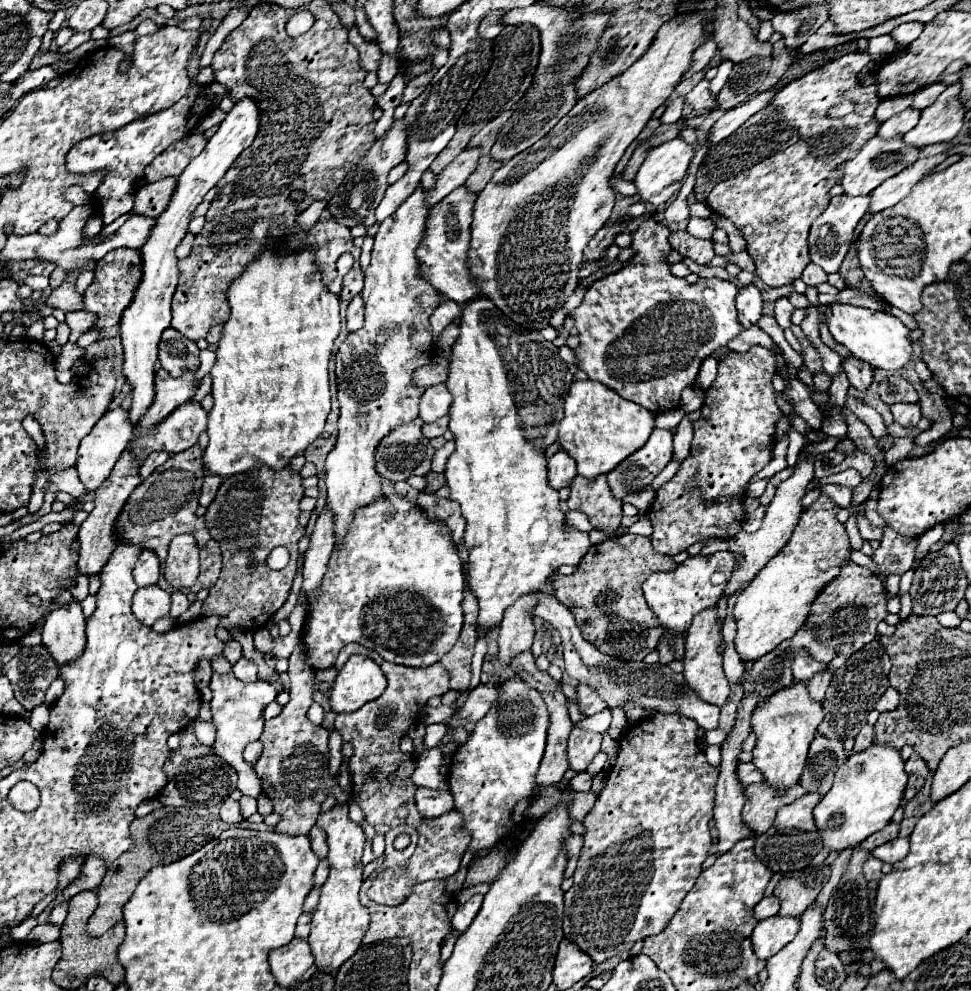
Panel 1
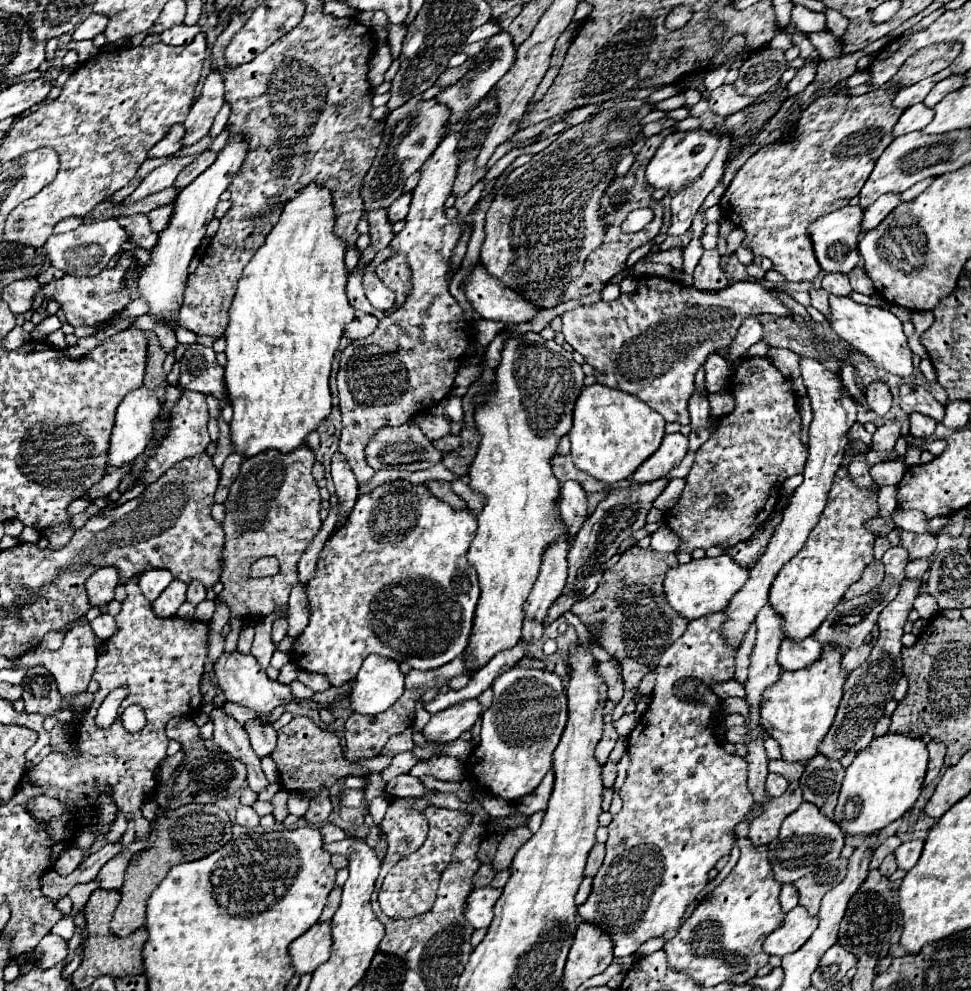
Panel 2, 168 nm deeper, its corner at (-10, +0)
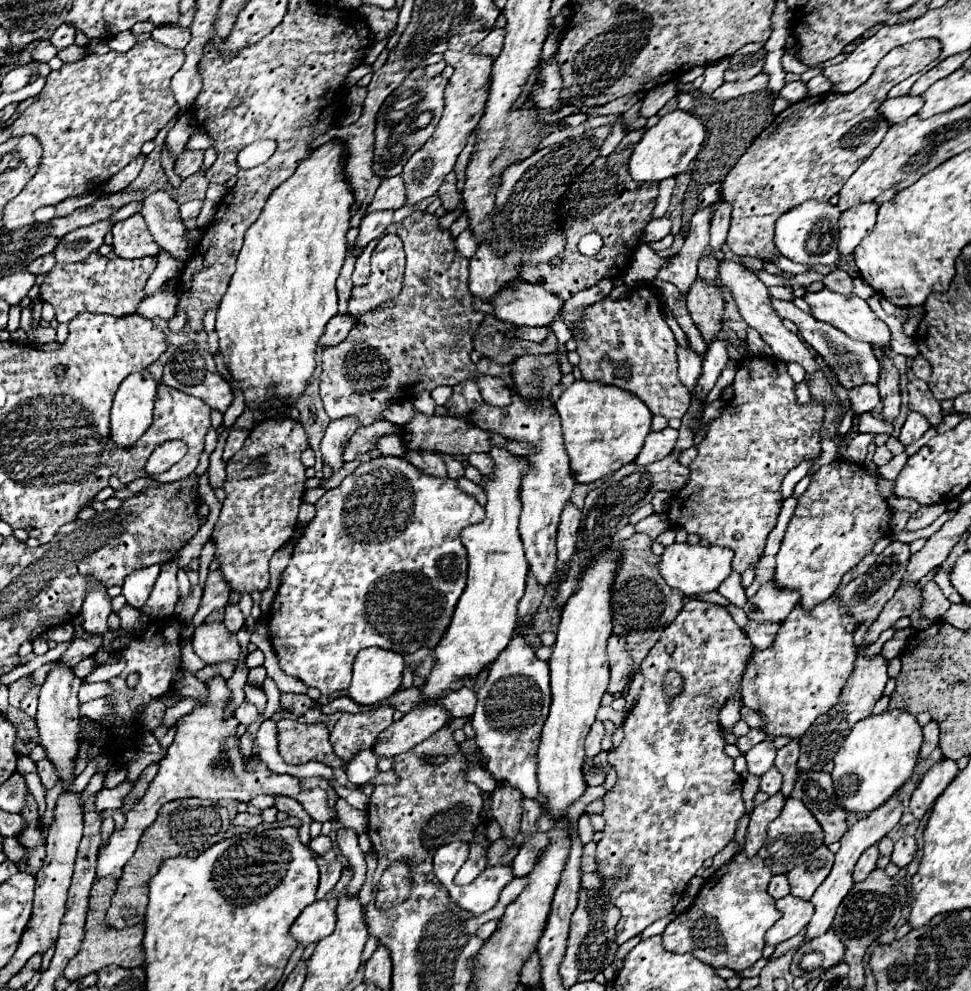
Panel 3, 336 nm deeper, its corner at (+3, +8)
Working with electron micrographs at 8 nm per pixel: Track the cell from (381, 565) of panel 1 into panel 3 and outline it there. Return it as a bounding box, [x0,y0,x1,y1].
[269,456,485,696]

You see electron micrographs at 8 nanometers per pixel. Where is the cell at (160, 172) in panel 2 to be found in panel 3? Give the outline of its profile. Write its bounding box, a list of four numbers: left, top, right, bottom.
[187,130,213,150]

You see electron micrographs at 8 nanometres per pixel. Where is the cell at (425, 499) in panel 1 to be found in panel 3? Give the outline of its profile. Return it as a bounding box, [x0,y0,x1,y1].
[405,450,447,476]

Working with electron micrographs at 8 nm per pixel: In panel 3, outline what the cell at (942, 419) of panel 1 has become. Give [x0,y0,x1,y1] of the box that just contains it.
[911,356,931,380]

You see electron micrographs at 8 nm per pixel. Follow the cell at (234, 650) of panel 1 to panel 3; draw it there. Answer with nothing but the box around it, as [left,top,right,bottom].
[223,604,245,632]

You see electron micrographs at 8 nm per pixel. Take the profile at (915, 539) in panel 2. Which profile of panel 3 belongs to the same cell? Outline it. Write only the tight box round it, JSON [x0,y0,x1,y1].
[907,504,945,530]

